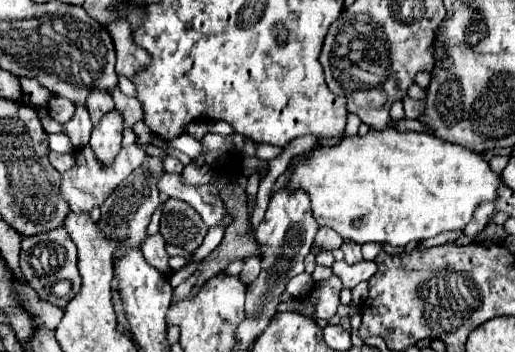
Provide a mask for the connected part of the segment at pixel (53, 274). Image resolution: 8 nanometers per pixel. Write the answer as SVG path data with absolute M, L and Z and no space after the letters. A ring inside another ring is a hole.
M58 227L58 229L52 229L48 233L40 233L40 235L34 235L34 237L26 237L22 241L22 251L20 251L20 267L22 267L22 273L24 273L24 281L38 293L38 297L42 301L50 301L52 305L58 305L58 307L66 307L72 297L78 293L78 289L82 287L82 279L80 279L80 273L78 273L78 257L76 257L76 245L74 241L70 241L70 235L66 233L64 227ZM58 281L70 281L72 283L72 289L66 297L58 297L52 293L52 287L58 283Z

